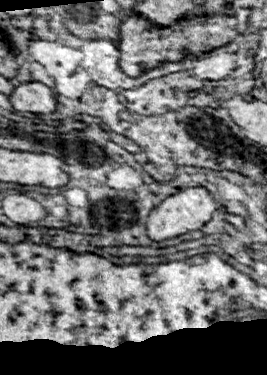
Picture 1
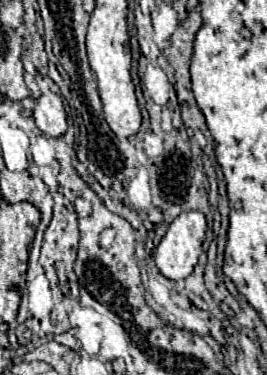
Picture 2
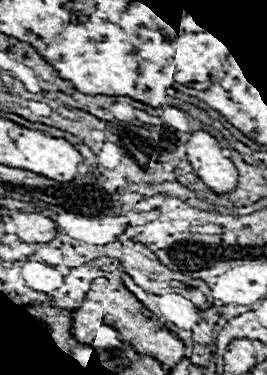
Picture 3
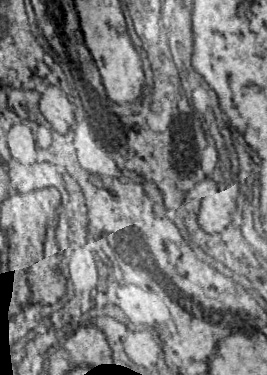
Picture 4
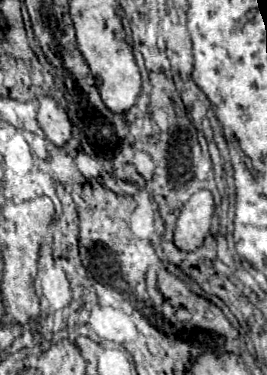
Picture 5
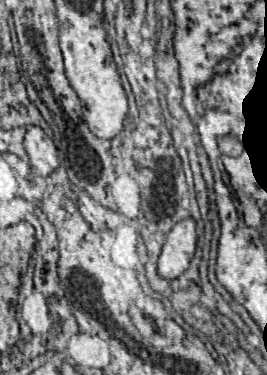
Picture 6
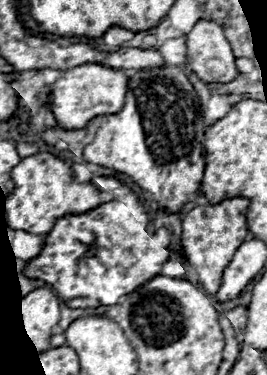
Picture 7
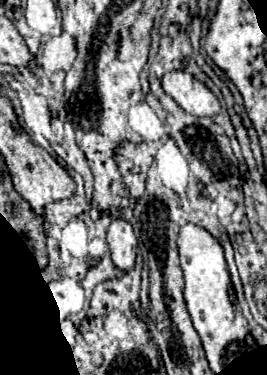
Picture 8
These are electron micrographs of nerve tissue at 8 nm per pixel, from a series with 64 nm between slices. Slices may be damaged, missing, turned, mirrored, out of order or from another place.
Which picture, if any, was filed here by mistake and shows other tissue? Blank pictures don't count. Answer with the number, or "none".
7

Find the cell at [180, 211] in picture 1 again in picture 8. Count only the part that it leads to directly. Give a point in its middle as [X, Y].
[196, 98]

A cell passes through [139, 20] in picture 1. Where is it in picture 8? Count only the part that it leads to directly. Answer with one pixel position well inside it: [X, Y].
[37, 175]

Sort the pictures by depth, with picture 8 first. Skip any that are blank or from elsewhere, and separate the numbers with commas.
8, 6, 5, 4, 3, 2, 1

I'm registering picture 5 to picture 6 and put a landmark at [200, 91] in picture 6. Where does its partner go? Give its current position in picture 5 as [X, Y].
[214, 60]

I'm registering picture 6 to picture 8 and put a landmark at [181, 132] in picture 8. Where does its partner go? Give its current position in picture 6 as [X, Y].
[152, 219]

